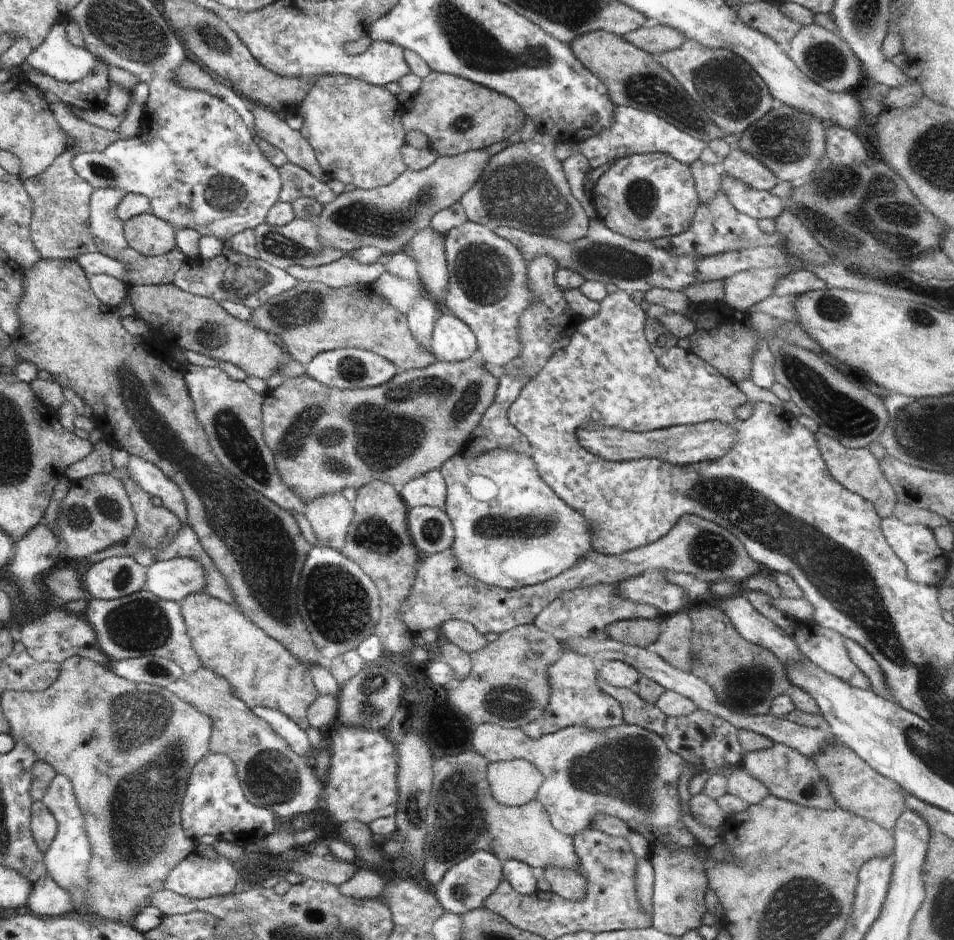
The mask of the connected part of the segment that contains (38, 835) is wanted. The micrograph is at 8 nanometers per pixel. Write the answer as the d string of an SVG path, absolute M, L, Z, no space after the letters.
M41 800L32 802L30 815L32 837L38 849L45 854L57 836L57 818Z

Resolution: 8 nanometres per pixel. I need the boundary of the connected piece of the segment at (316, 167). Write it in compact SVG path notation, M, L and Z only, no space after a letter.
M257 105L252 114L253 126L258 138L284 152L290 163L301 166L318 180L327 184L331 183L330 176L321 167L315 150L306 137L302 136L300 130L292 129L283 116L276 114L268 107Z

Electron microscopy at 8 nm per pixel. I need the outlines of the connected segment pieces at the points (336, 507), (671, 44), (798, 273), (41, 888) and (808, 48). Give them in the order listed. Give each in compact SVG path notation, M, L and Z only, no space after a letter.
M342 492L309 500L305 504L305 516L316 534L318 544L342 550L354 516L352 502Z
M654 23L626 33L622 38L636 48L656 56L661 52L680 48L687 36L674 27Z
M789 269L782 273L773 286L773 293L779 297L796 295L808 292L822 290L828 287L827 284L818 278L813 272L806 269Z
M42 875L31 884L25 904L27 913L48 917L72 913L70 894L60 888L49 875Z
M816 24L802 26L785 49L790 60L796 64L804 76L827 91L855 92L865 80L862 66L848 43L838 33L826 27Z

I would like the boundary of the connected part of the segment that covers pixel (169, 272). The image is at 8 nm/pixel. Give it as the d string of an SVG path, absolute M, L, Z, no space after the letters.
M177 247L155 257L127 248L112 258L121 260L127 266L128 282L132 285L167 285L173 282L187 256Z

